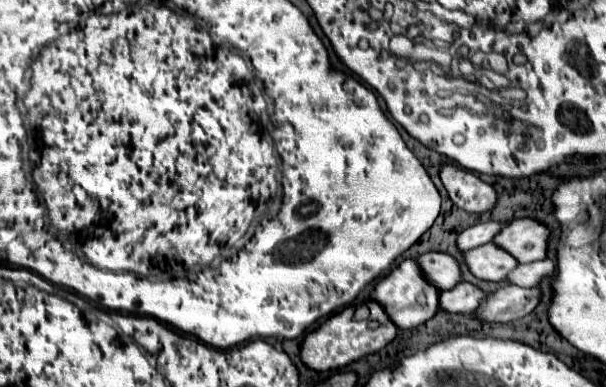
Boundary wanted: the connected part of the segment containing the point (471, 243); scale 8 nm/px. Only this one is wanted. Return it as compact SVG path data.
M480 222L480 224L474 224L470 228L466 228L464 232L458 234L456 238L456 246L460 252L466 252L466 250L472 250L472 248L478 248L482 244L488 244L498 228L502 228L504 222Z

